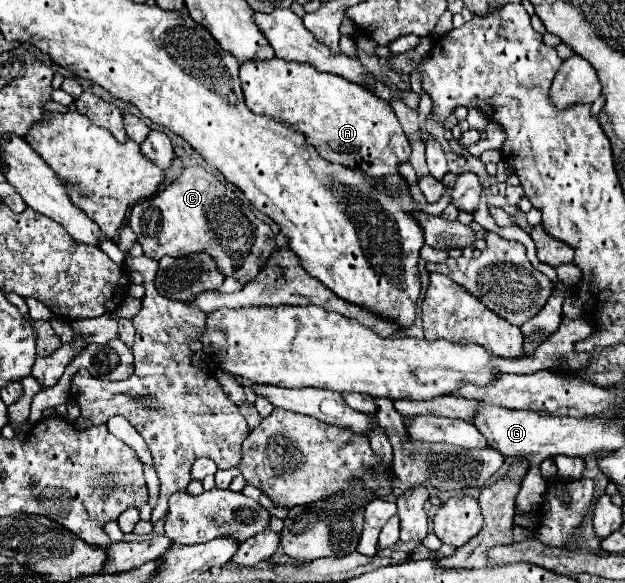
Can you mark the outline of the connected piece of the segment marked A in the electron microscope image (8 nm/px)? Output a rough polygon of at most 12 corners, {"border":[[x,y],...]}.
{"border":[[280,58],[242,64],[246,106],[328,162],[398,174],[410,142],[388,102]]}

